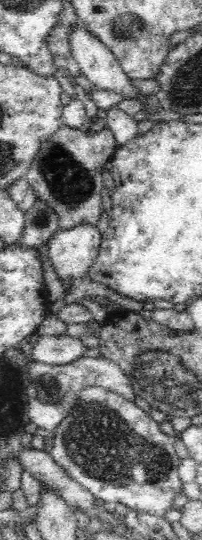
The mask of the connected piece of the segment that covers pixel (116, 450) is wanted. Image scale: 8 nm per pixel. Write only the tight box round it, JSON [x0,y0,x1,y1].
[49,384,183,517]

